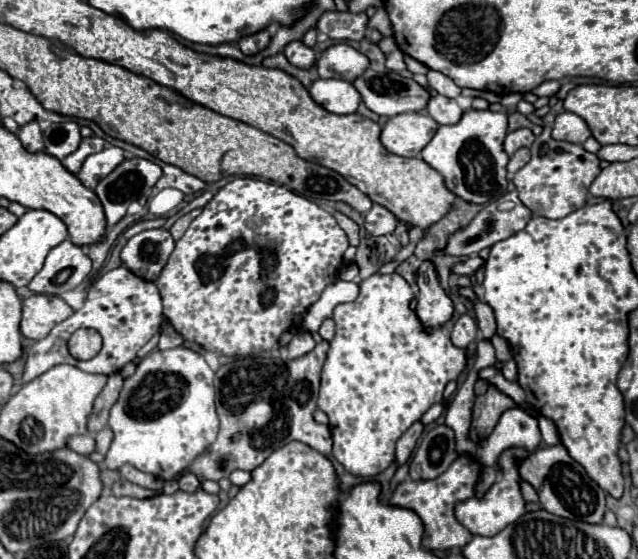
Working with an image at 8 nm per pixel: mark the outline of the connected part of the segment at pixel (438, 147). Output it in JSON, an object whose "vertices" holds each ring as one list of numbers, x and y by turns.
{"vertices":[[465,111,457,125,441,125,429,145,421,151,435,171,443,175,443,181,451,193,467,203,491,203,507,193,507,161,503,151,503,139,507,135,507,115,495,111]]}

